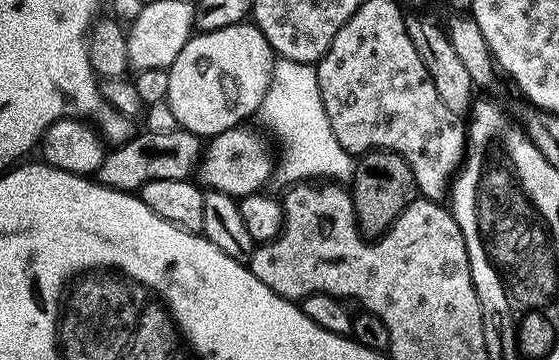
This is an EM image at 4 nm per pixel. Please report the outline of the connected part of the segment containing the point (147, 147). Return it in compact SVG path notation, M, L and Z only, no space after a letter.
M175 130L160 132L157 136L140 136L121 143L115 150L105 155L104 165L98 171L99 183L119 192L139 193L150 180L187 180L197 171L202 159L201 137L192 132Z

